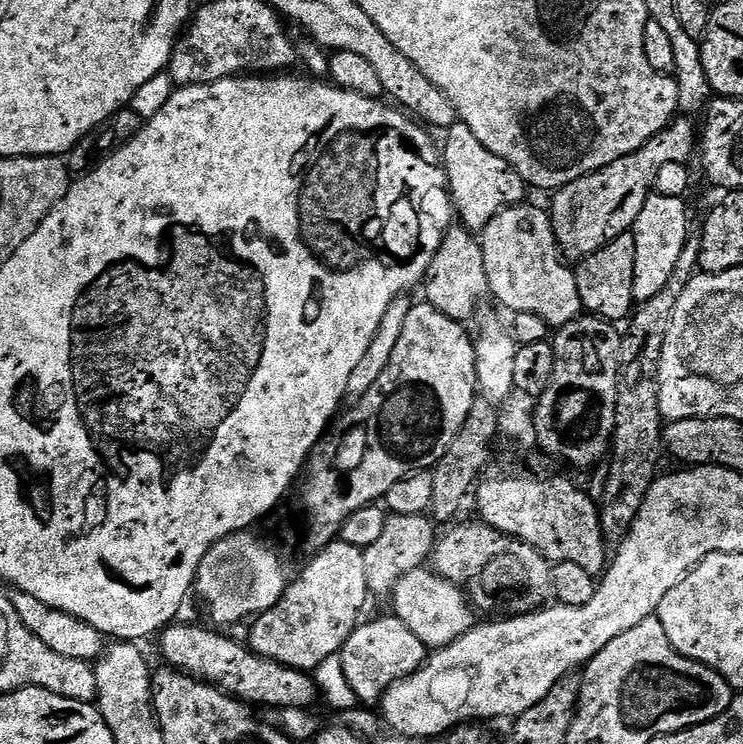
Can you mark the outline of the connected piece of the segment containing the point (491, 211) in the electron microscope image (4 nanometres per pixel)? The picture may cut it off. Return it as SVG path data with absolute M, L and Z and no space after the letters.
M457 123L451 129L448 141L442 144L442 163L446 187L451 195L455 211L460 212L459 223L469 233L483 233L498 212L519 205L526 191L523 178L517 174L498 154L490 154L465 124Z

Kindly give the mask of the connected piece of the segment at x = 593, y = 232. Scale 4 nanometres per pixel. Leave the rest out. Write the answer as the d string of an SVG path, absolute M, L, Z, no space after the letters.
M686 118L673 121L638 151L616 159L600 171L576 179L553 195L556 197L552 200L550 211L552 232L565 261L581 262L587 259L635 225L638 214L642 214L642 206L646 206L648 197L653 193L662 167L691 161L696 144L691 124Z

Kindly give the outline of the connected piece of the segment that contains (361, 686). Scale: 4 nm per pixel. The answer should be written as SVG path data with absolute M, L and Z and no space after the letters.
M388 614L381 620L361 623L340 649L339 656L346 682L354 690L357 701L372 706L384 695L384 691L398 681L412 676L423 666L426 659L424 643L411 632L395 614Z

